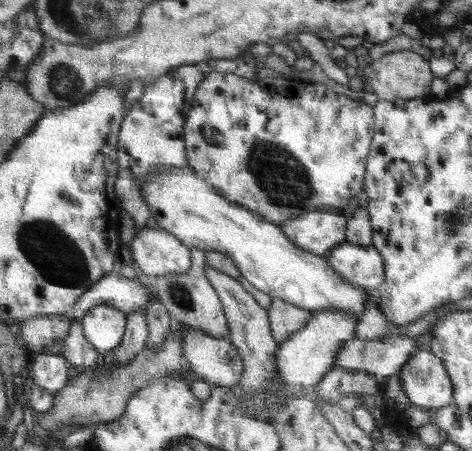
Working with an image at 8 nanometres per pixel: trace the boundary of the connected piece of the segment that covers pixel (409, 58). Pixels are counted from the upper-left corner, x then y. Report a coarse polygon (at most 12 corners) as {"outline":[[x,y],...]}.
{"outline":[[410,50],[383,53],[361,68],[385,101],[432,94],[431,60]]}

